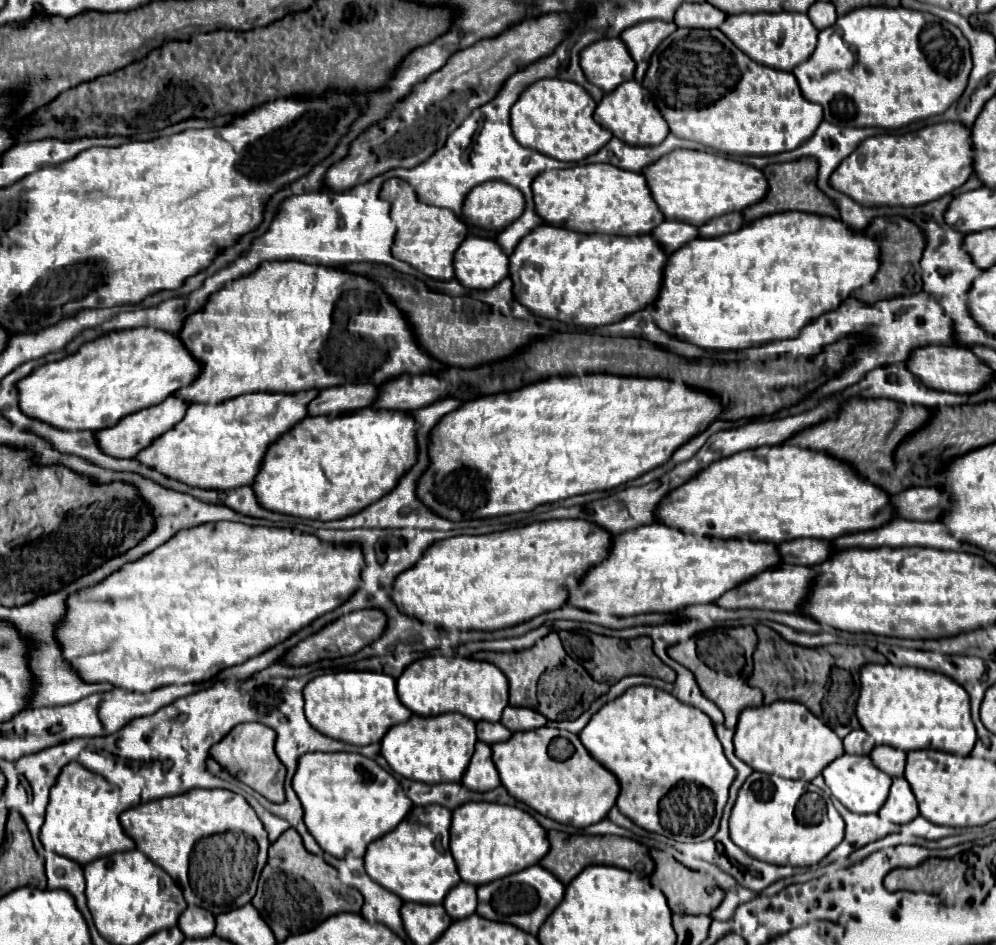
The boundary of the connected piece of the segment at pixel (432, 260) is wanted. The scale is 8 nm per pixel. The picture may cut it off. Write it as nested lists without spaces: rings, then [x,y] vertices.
[[[390,178],[384,182],[380,198],[392,204],[392,220],[398,226],[396,242],[392,254],[410,266],[418,268],[422,274],[436,280],[452,280],[454,278],[454,252],[468,236],[468,226],[446,208],[430,206],[418,200],[414,188],[402,178]]]

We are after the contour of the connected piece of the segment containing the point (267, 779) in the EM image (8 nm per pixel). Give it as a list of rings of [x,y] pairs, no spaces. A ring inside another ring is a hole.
[[[240,724],[222,742],[210,748],[210,756],[230,772],[238,770],[236,778],[248,784],[250,788],[254,788],[258,794],[262,794],[270,802],[284,802],[286,800],[286,794],[284,794],[286,768],[274,752],[274,740],[276,740],[276,732],[264,724]]]

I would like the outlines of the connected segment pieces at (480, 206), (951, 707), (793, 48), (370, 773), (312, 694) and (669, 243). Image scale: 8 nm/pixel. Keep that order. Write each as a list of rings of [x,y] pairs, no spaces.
[[[484,182],[476,186],[464,200],[464,216],[470,224],[486,230],[504,230],[524,212],[524,194],[502,182]]]
[[[864,664],[860,670],[856,716],[876,744],[888,744],[904,752],[934,748],[966,756],[976,744],[968,692],[950,676],[924,668]]]
[[[778,12],[778,14],[736,14],[728,16],[722,24],[720,30],[740,48],[744,54],[748,54],[752,60],[770,66],[770,68],[780,68],[780,70],[794,70],[800,62],[808,60],[812,56],[816,42],[818,42],[818,30],[814,24],[808,20],[806,14],[798,12]]]
[[[312,752],[298,760],[292,786],[304,808],[304,822],[332,856],[364,856],[370,842],[394,830],[412,810],[398,780],[374,760],[354,752]]]
[[[348,670],[316,676],[304,688],[304,702],[306,718],[318,732],[356,746],[380,742],[392,726],[406,722],[412,716],[412,712],[398,700],[396,680],[380,672]]]
[[[666,220],[656,230],[652,230],[652,236],[656,238],[658,244],[662,244],[666,252],[672,252],[672,250],[676,252],[678,248],[682,248],[684,244],[688,244],[698,236],[698,228],[686,222]]]

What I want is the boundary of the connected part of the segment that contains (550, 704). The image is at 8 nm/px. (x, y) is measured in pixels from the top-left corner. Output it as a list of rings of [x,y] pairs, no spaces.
[[[552,630],[532,648],[520,652],[474,652],[472,658],[496,664],[510,682],[510,704],[534,708],[548,720],[574,720],[590,708],[590,704],[608,692],[608,684],[596,682],[580,664],[576,664],[560,644]]]

